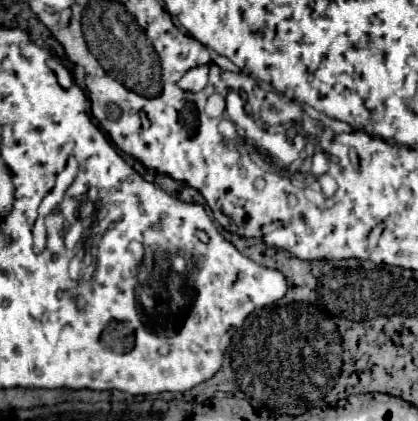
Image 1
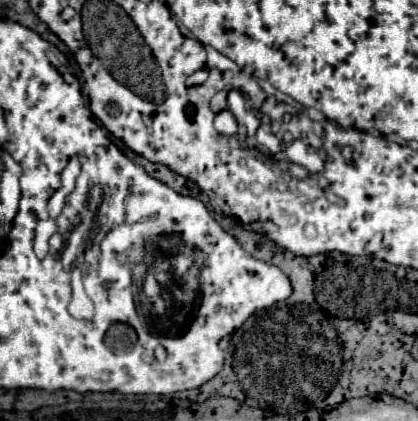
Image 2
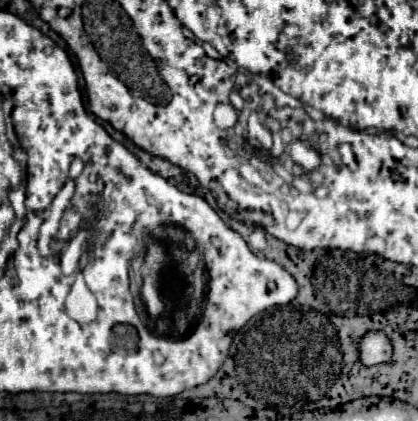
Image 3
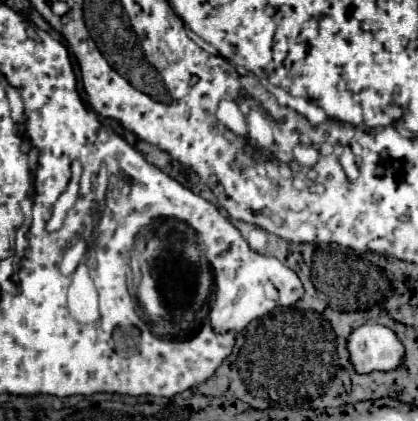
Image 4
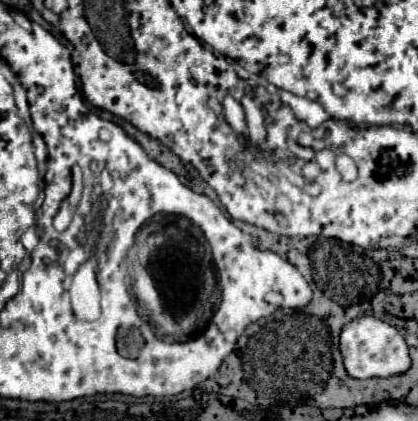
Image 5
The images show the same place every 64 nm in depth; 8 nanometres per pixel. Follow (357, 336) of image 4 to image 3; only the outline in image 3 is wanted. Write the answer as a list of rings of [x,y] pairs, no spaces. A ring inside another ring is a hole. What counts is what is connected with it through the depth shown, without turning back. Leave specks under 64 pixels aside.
[[[368,330],[358,342],[358,354],[360,354],[360,362],[370,368],[376,364],[390,362],[394,348],[390,338],[382,330]]]

